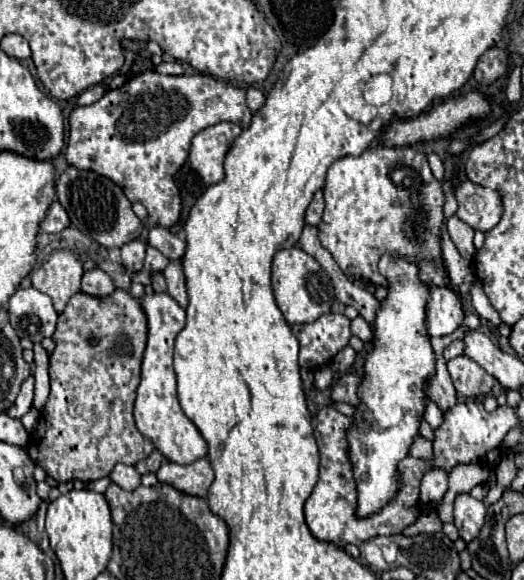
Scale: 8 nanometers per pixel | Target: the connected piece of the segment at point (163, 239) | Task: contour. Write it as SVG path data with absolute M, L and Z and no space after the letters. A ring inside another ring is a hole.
M152 227L148 231L148 245L156 247L168 259L182 259L184 257L184 249L186 249L186 243L182 239L178 239L176 235L172 235L164 227Z

